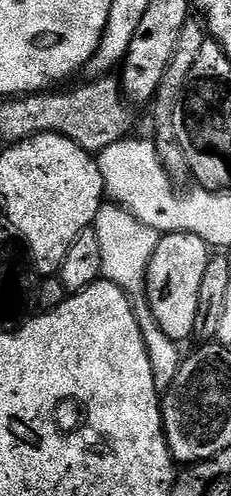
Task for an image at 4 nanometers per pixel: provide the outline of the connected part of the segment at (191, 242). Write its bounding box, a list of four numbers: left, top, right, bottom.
[146,234,212,344]

